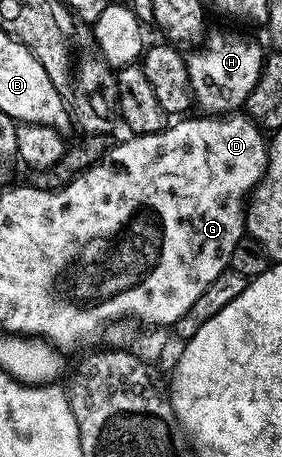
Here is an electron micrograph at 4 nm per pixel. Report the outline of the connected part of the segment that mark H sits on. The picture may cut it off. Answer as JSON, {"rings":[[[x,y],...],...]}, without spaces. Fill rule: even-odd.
{"rings":[[[216,28],[205,38],[201,48],[187,53],[186,59],[195,107],[200,107],[204,114],[232,114],[247,105],[250,94],[259,83],[266,51],[258,41],[240,32],[223,32]]]}

